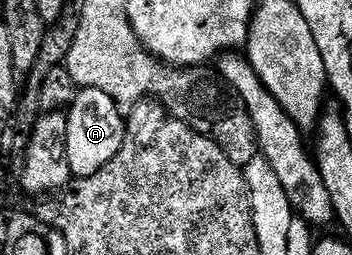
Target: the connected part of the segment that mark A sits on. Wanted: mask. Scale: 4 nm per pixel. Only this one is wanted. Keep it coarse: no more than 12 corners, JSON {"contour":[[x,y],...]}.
{"contour":[[104,91],[66,109],[65,159],[94,175],[124,142],[125,114]]}

